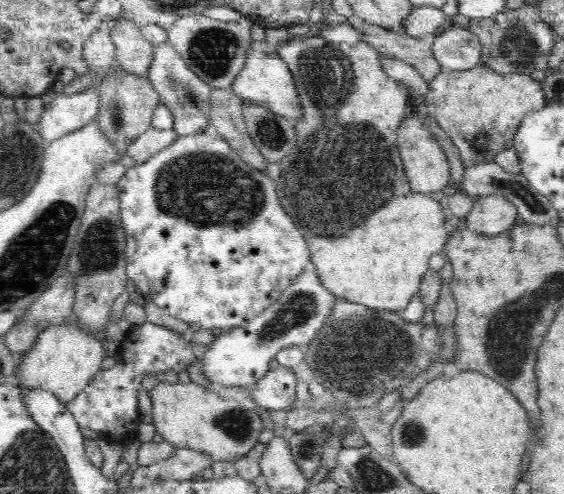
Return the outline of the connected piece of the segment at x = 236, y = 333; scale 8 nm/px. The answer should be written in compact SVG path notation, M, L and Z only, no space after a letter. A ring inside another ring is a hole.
M313 268L305 269L292 283L282 291L278 301L270 308L267 308L262 314L247 321L246 324L236 328L228 329L212 343L208 345L208 349L204 351L204 359L202 364L202 373L210 381L225 387L235 387L236 384L248 384L256 378L261 378L276 361L276 354L285 347L293 345L306 348L309 341L316 335L316 332L324 325L326 318L332 313L334 296L328 291L317 276L317 272Z

